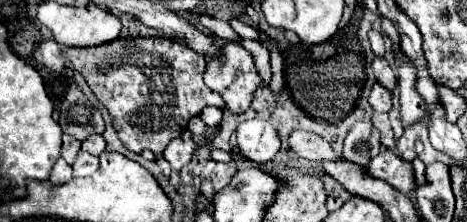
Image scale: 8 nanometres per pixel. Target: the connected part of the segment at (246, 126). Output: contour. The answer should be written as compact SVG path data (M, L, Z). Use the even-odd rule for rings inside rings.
M245 120L237 128L237 146L255 164L267 164L281 148L279 132L265 120Z

